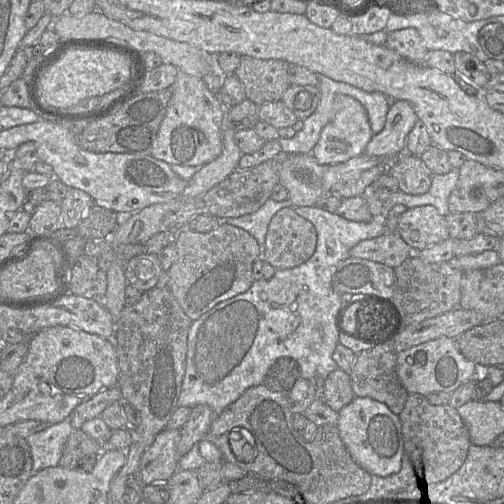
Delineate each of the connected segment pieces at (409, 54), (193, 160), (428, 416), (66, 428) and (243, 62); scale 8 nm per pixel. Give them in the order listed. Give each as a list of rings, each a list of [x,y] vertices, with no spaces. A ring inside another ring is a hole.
[[[405,28],[389,33],[386,46],[414,64],[425,65],[429,50],[415,28]]]
[[[178,70],[176,80],[169,89],[171,89],[172,97],[150,155],[169,165],[203,166],[215,160],[222,152],[221,131],[227,109],[217,94],[207,88],[203,78],[194,77]]]
[[[409,394],[399,414],[404,454],[408,456],[416,476],[429,484],[438,483],[456,473],[466,460],[471,440],[467,426],[457,409],[449,404],[432,405],[420,394]]]
[[[69,417],[26,438],[33,459],[33,472],[59,466],[64,444],[74,429]]]
[[[240,56],[234,75],[241,81],[246,99],[260,106],[267,102],[280,101],[290,86],[289,63],[283,60],[263,60]]]

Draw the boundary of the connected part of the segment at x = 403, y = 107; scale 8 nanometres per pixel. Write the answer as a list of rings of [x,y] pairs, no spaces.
[[[391,101],[383,130],[372,136],[364,154],[368,156],[398,156],[406,153],[407,136],[418,121],[418,116],[408,101]]]

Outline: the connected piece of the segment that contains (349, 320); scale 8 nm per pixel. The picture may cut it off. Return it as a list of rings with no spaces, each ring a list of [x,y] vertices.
[[[363,299],[354,302],[343,314],[342,327],[358,334],[372,345],[388,344],[403,328],[400,314],[392,302]]]

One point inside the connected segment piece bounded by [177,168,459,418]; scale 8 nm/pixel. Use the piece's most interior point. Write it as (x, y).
(230, 348)

